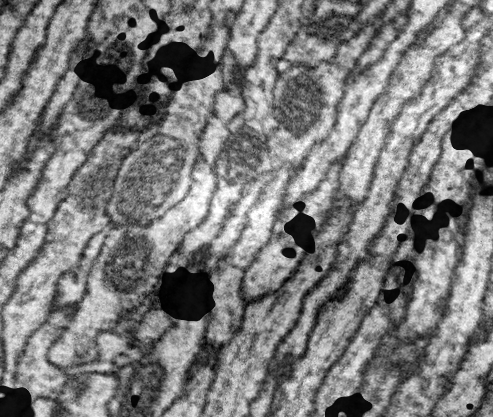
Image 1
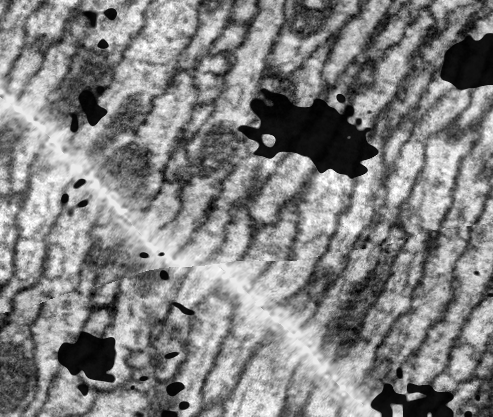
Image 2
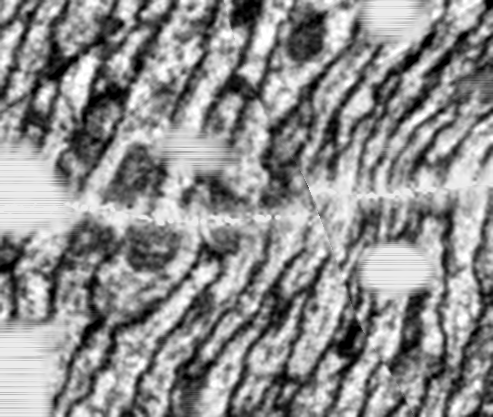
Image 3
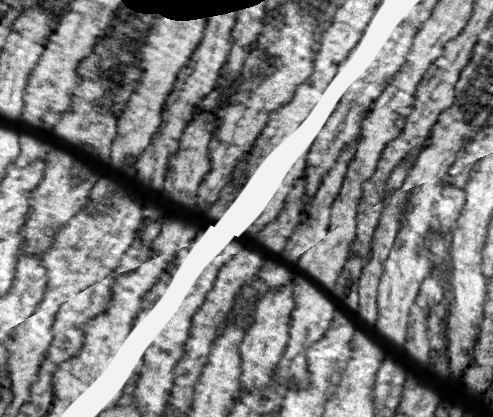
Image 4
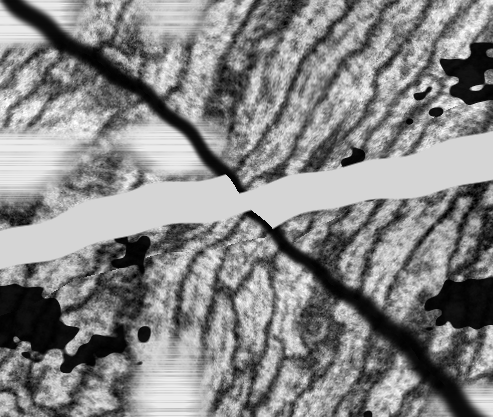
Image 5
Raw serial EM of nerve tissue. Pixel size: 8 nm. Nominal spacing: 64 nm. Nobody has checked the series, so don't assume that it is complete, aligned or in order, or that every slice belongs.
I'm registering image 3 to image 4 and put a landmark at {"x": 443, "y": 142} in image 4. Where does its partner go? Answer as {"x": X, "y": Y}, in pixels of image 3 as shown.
{"x": 458, "y": 119}

